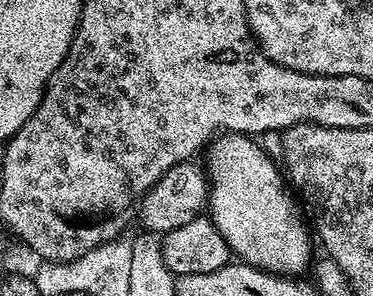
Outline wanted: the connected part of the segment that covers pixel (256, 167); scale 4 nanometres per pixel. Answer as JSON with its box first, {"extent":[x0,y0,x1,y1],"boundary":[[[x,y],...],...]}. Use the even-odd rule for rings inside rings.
{"extent":[204,132,312,278],"boundary":[[[240,132],[219,134],[211,139],[204,152],[204,171],[208,177],[208,218],[216,230],[220,230],[231,253],[241,263],[274,272],[278,276],[298,278],[311,267],[312,232],[302,221],[299,201],[288,187],[283,169],[276,160],[274,165],[273,158],[258,143],[257,139]]]}

